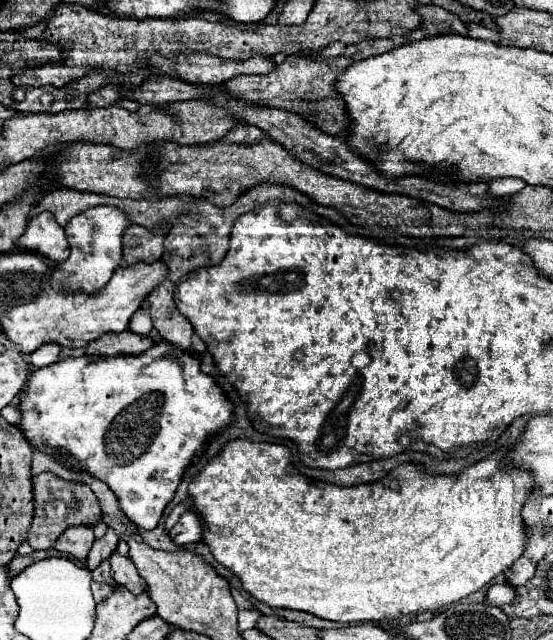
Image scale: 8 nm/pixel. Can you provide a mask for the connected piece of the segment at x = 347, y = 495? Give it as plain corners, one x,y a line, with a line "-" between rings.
231,440
227,442
217,456
213,456
205,468
193,478
187,490
187,498
193,500
195,512
203,520
203,542
211,548
211,554
219,564
229,568
239,580
245,592
249,592
255,600
275,606
275,608
291,608
309,612
317,618
333,620
333,622
377,622
377,620
395,620
406,615
420,612
436,612
443,606
459,602
461,598
481,590
487,586
499,572
505,572
525,550
527,546
527,532
523,528
521,506
529,498
533,480
531,474
519,468
501,468
503,456
507,448
497,450
489,458
465,468
457,476
429,476
415,464
401,464
389,476
379,482
361,484
353,488
339,488
325,482
313,482
299,472
289,462
289,448
281,444
269,442
251,442
251,440

